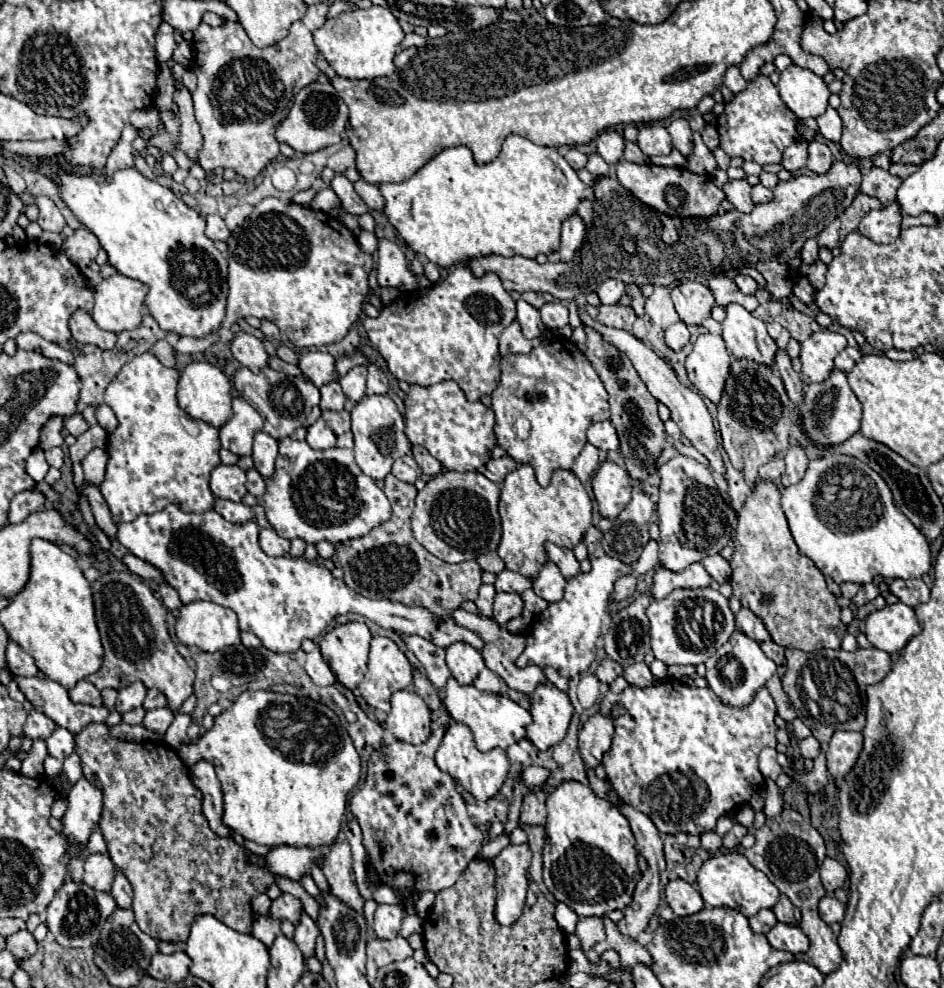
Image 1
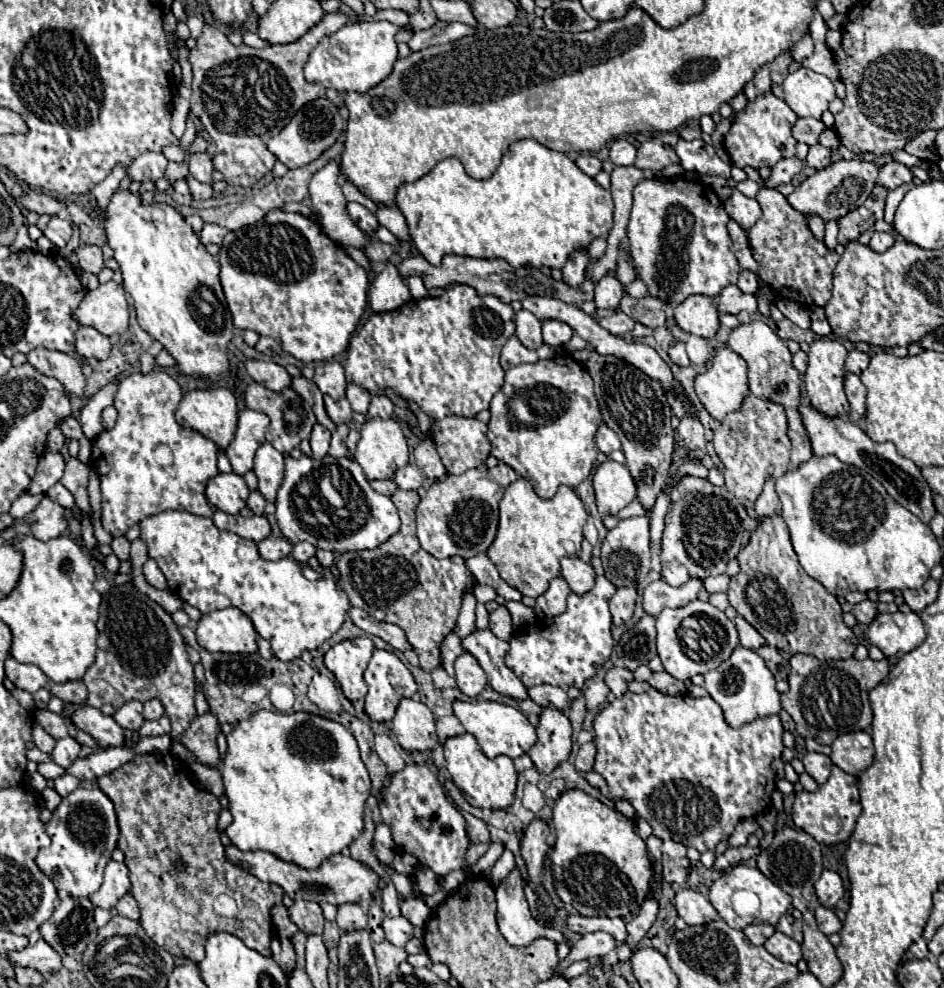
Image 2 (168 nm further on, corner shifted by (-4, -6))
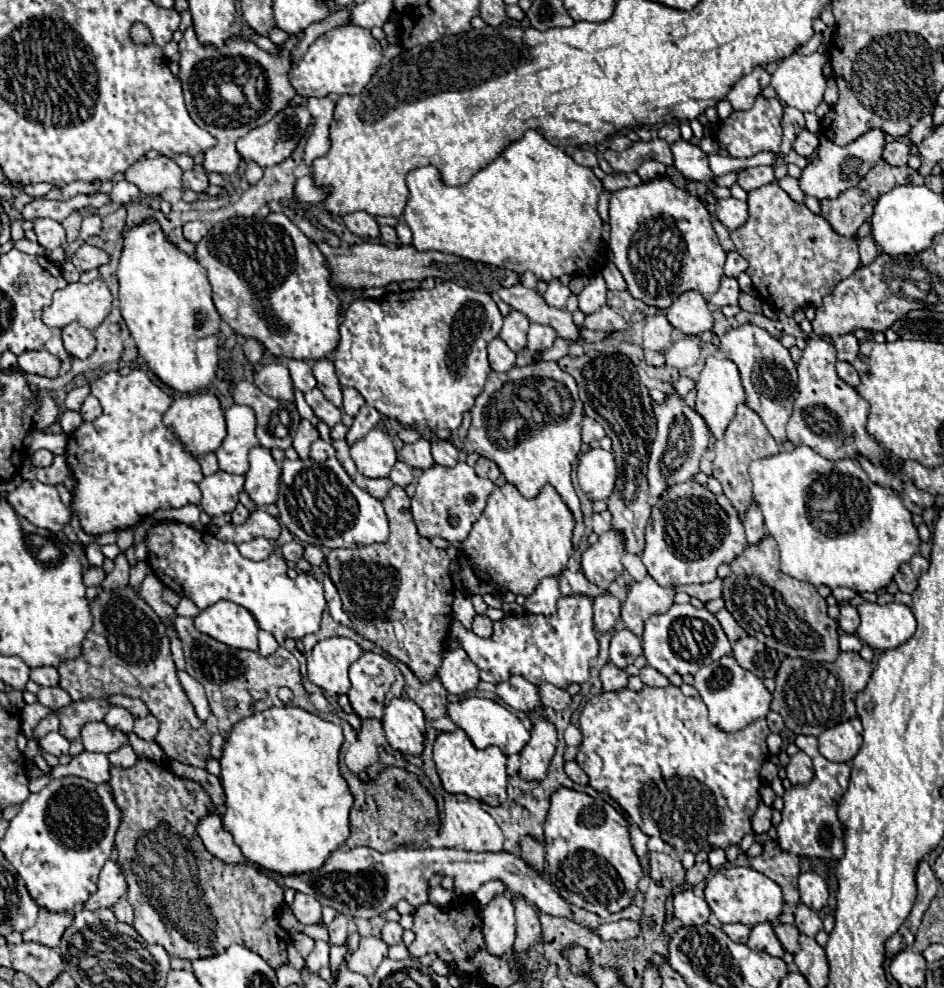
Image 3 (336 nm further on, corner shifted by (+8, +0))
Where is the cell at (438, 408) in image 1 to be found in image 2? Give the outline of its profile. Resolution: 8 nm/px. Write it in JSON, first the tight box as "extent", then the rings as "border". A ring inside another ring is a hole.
{"extent":[430,416,490,474],"border":[[[446,416],[442,420],[432,420],[430,436],[436,444],[436,450],[442,458],[442,464],[448,474],[464,474],[470,468],[478,468],[490,456],[490,440],[488,440],[488,426],[478,418],[464,418],[464,416]]]}

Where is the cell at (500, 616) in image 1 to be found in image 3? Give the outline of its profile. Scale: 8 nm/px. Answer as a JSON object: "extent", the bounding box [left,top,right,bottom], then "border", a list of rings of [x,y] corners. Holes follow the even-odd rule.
{"extent":[472,614,492,638],"border":[[[478,614],[478,616],[474,618],[474,624],[472,624],[472,632],[474,632],[476,636],[488,638],[488,636],[492,634],[492,620],[490,620],[490,618],[486,618],[486,616],[482,616],[482,614]]]}

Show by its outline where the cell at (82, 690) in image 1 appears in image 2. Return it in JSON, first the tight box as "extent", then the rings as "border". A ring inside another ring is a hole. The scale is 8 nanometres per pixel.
{"extent":[52,682,88,704],"border":[[[64,682],[64,684],[54,684],[52,694],[58,696],[64,702],[72,702],[72,704],[82,704],[88,696],[88,690],[84,688],[84,682]]]}

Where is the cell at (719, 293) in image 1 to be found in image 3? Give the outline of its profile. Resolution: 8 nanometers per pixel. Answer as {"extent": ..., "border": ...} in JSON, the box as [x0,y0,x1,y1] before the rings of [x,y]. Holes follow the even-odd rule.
{"extent":[710,276,740,308],"border":[[[724,276],[724,278],[722,278],[722,284],[720,284],[720,288],[718,288],[718,292],[710,298],[710,304],[718,306],[718,308],[728,306],[728,304],[738,304],[738,294],[740,294],[738,280]]]}

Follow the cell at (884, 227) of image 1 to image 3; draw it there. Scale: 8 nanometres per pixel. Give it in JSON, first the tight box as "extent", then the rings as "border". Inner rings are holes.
{"extent":[858,236,878,266],"border":[[[866,236],[864,240],[860,240],[858,248],[860,248],[862,266],[868,266],[868,264],[872,264],[872,262],[874,262],[874,258],[878,256],[878,246],[872,242],[872,238],[870,238],[870,236]]]}

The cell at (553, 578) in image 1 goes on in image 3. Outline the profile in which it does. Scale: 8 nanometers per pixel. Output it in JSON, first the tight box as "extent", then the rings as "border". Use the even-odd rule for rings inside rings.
{"extent":[524,578,560,616],"border":[[[544,578],[534,594],[530,594],[524,602],[524,610],[530,614],[542,614],[552,616],[556,612],[556,602],[560,598],[558,590],[558,578]]]}

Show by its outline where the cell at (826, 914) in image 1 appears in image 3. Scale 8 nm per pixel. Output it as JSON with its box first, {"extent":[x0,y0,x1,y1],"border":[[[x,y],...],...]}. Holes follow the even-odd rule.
{"extent":[794,904,822,938],"border":[[[798,904],[794,908],[794,926],[800,930],[800,934],[814,938],[822,930],[822,920],[820,920],[818,912],[810,910],[804,904]]]}

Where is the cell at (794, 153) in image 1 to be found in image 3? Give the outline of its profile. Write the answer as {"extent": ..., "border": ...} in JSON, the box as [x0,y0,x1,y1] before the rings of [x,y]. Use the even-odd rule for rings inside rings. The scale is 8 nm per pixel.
{"extent":[738,166,774,192],"border":[[[758,166],[758,168],[746,168],[738,174],[738,180],[742,190],[750,192],[750,190],[756,190],[764,184],[770,184],[774,182],[774,166]]]}

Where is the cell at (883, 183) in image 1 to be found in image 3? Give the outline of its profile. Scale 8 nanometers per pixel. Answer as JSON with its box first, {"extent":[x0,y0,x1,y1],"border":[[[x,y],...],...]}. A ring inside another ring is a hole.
{"extent":[882,140,910,166],"border":[[[890,140],[884,148],[882,158],[892,166],[906,166],[910,158],[910,144],[900,142],[900,140]]]}

